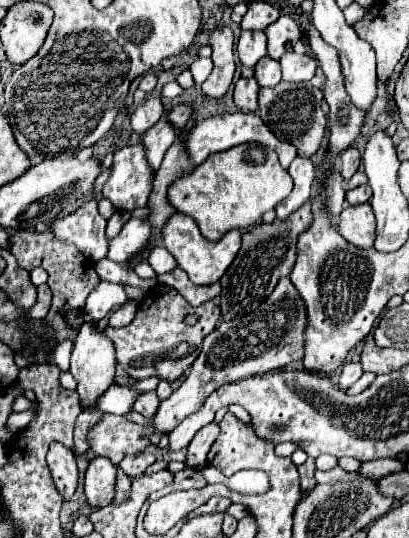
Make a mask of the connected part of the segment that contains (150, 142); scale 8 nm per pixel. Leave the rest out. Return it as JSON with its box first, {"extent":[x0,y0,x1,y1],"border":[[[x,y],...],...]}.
{"extent":[140,119,174,171],"border":[[[160,119],[152,129],[140,135],[140,143],[144,143],[144,149],[148,151],[148,163],[152,163],[154,171],[160,167],[166,149],[174,143],[174,137],[174,127],[166,119]]]}

